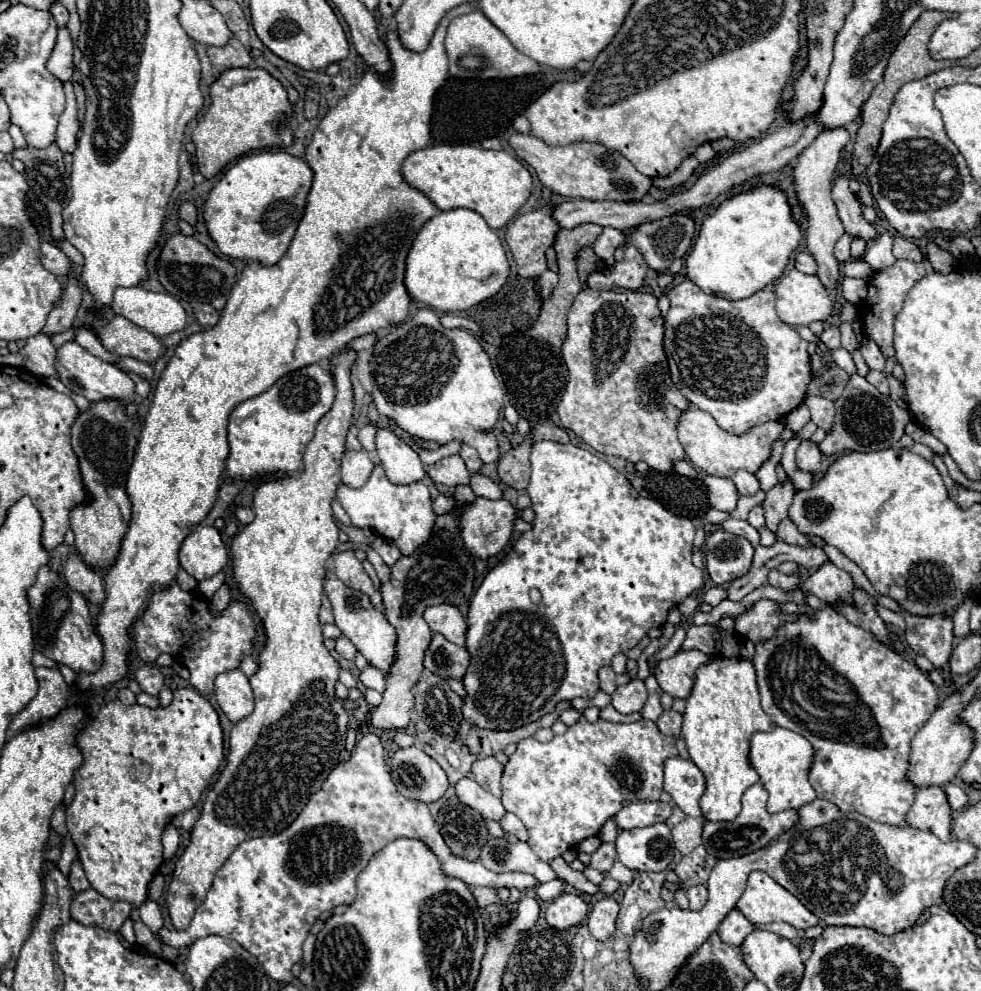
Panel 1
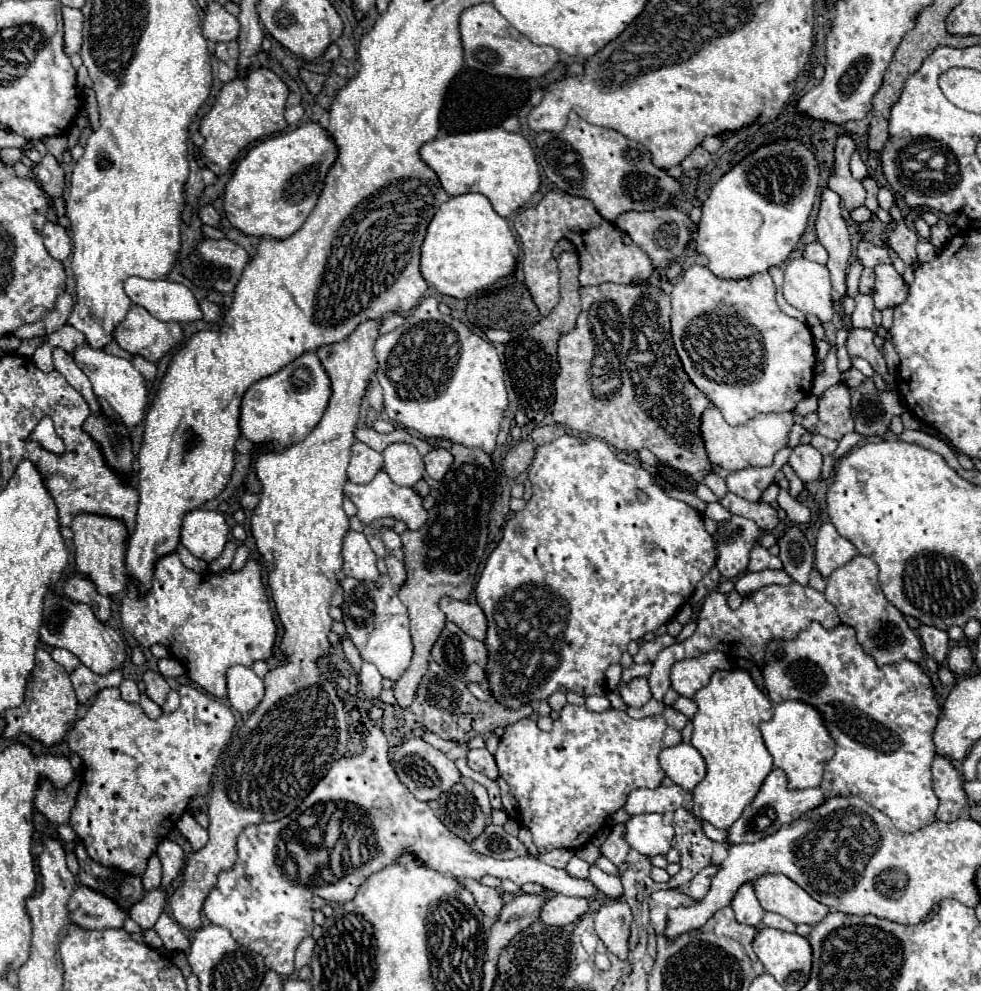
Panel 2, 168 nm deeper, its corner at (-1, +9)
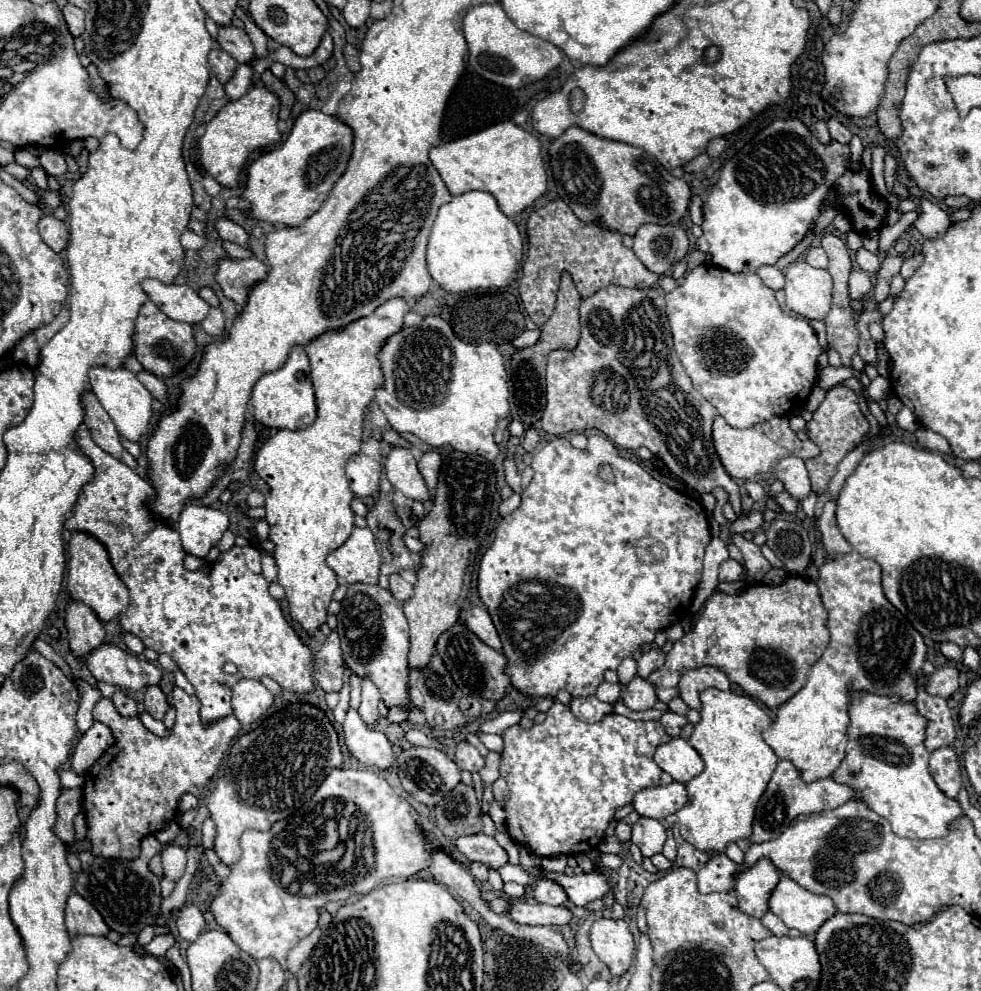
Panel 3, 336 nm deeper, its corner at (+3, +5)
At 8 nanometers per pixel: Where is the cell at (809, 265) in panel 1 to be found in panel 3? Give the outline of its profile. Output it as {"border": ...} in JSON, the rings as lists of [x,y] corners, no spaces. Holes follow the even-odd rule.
{"border":[[[810,247],[806,251],[806,263],[810,263],[812,267],[820,267],[820,269],[826,269],[828,267],[828,255],[822,247]]]}

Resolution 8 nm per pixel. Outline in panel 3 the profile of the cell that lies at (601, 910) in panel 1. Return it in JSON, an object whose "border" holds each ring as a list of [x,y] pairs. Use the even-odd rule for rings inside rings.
{"border":[[[598,919],[592,925],[590,941],[594,953],[608,965],[612,975],[624,975],[632,963],[635,944],[624,919]]]}

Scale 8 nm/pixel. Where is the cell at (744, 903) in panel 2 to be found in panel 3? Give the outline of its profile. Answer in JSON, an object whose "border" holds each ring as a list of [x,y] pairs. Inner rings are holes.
{"border":[[[760,859],[752,867],[740,871],[734,889],[740,909],[760,919],[768,911],[768,899],[772,895],[772,889],[782,877],[784,871],[776,869],[776,865],[772,865],[772,861],[768,859]]]}

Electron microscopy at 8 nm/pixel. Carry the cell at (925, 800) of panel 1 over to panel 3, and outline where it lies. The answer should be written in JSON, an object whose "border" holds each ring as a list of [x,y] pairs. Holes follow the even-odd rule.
{"border":[[[940,747],[930,757],[930,773],[936,785],[948,795],[956,797],[962,787],[962,771],[952,747]]]}

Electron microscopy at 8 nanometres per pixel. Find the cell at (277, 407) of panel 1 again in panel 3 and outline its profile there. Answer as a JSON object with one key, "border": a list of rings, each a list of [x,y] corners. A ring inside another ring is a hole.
{"border":[[[294,345],[284,367],[262,375],[252,391],[254,419],[266,427],[302,429],[316,419],[316,397],[310,379],[310,363],[302,345]]]}

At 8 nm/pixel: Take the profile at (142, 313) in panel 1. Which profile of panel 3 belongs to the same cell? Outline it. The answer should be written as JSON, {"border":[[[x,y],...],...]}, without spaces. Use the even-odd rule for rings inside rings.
{"border":[[[146,279],[142,287],[150,301],[154,301],[174,321],[198,325],[212,309],[190,285],[166,285],[158,279]]]}

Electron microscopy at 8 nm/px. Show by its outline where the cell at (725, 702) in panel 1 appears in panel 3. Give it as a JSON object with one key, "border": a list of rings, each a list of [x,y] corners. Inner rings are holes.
{"border":[[[706,689],[700,695],[702,711],[700,723],[694,725],[694,733],[690,737],[690,745],[700,753],[704,759],[704,771],[696,775],[688,785],[688,803],[676,813],[678,815],[678,829],[680,835],[704,853],[720,853],[726,851],[728,843],[736,843],[740,839],[748,839],[752,835],[752,821],[756,813],[756,805],[776,769],[778,757],[770,745],[762,739],[762,731],[772,725],[772,719],[766,711],[762,711],[750,697],[736,695],[732,691],[720,689]]]}

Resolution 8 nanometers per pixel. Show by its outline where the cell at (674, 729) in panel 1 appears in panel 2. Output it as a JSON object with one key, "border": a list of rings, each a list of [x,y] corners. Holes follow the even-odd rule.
{"border":[[[666,707],[664,709],[664,719],[666,719],[666,723],[672,727],[672,729],[682,729],[686,723],[688,723],[688,717],[686,715],[682,715],[680,711],[676,711],[676,709],[672,709],[672,707]]]}

